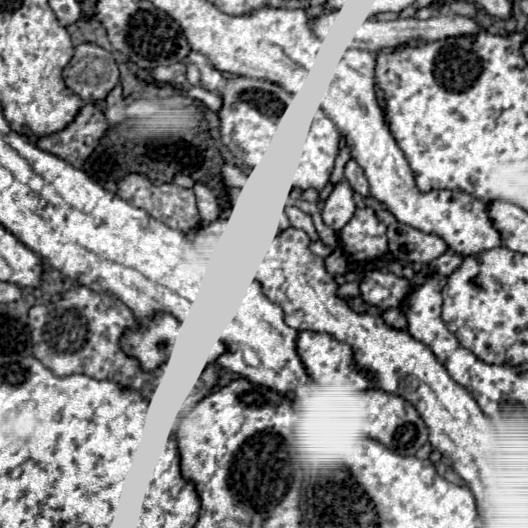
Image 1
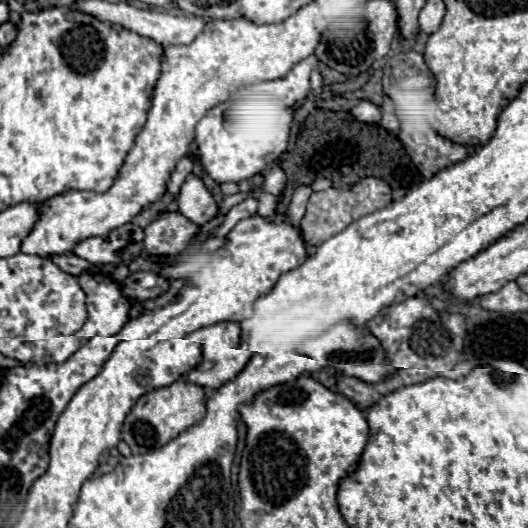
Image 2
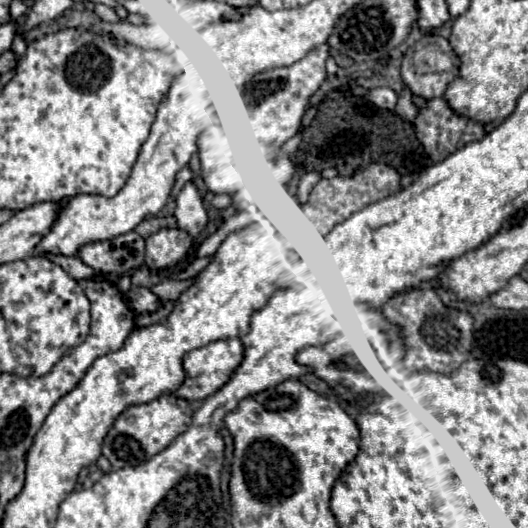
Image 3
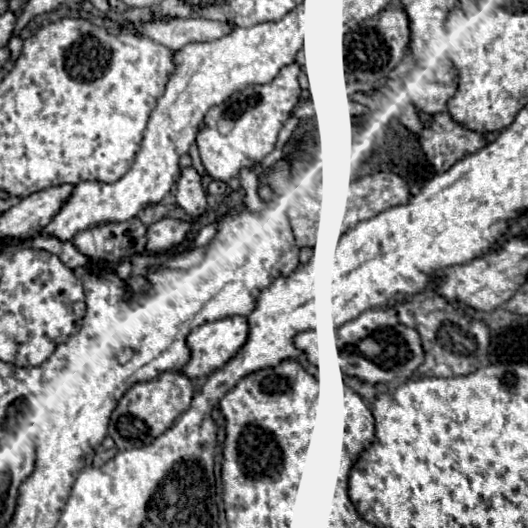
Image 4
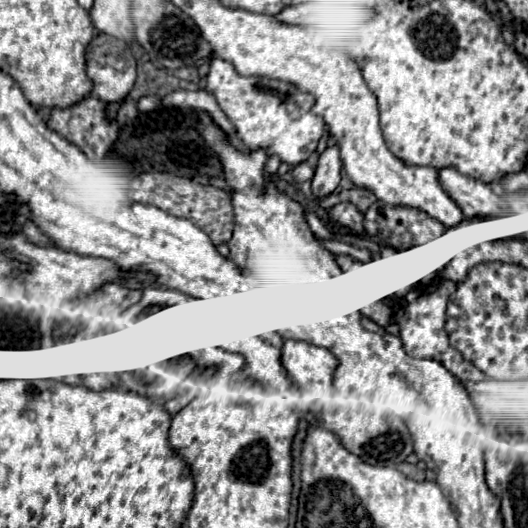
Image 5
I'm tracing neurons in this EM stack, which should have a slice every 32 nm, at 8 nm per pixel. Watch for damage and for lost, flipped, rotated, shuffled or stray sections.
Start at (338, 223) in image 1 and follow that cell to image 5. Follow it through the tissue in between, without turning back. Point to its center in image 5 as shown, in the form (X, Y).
(326, 175)

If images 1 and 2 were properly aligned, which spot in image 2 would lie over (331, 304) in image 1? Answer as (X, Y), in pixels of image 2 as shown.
(204, 295)

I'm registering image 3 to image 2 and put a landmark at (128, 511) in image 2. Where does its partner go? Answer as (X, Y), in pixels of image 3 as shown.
(109, 526)

